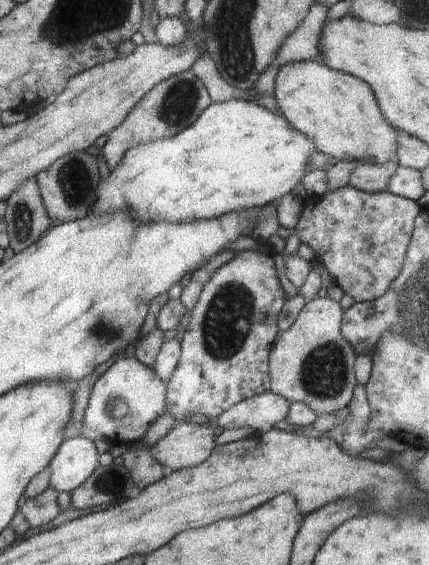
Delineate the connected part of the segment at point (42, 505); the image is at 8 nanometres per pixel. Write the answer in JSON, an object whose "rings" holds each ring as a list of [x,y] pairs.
{"rings":[[[51,485],[41,496],[24,499],[20,511],[27,516],[33,527],[45,526],[53,522],[57,516],[61,516],[64,508],[61,506],[60,496],[61,493]]]}

